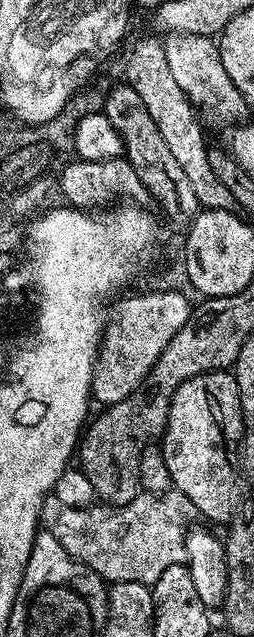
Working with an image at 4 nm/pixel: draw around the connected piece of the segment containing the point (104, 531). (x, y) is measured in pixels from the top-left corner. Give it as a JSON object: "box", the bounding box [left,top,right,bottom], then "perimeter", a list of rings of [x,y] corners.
{"box":[41,491,189,587],"perimeter":[[[168,491],[158,497],[140,492],[128,505],[65,506],[54,495],[47,498],[41,514],[42,528],[85,567],[108,583],[132,581],[151,587],[169,567],[187,560],[184,536],[189,528],[187,497]]]}

